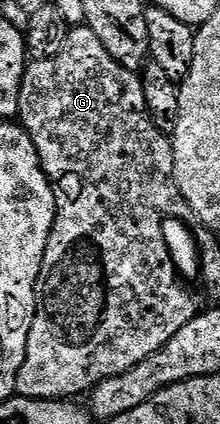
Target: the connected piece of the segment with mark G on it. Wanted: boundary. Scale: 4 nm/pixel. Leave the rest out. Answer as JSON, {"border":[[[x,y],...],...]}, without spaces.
{"border":[[[88,27],[70,28],[63,43],[62,50],[54,58],[42,61],[30,60],[25,66],[19,107],[17,108],[20,124],[31,135],[31,143],[35,143],[35,151],[41,160],[41,166],[49,179],[49,186],[55,195],[57,214],[51,227],[51,235],[47,239],[47,251],[43,255],[43,267],[37,280],[37,310],[31,323],[31,335],[27,335],[27,351],[23,359],[23,367],[19,367],[16,396],[35,399],[36,401],[64,401],[77,399],[77,396],[88,394],[100,381],[111,379],[115,375],[124,375],[149,357],[154,357],[191,319],[199,312],[197,297],[188,293],[181,284],[177,268],[169,254],[167,243],[163,239],[163,227],[166,217],[179,205],[177,182],[173,180],[173,142],[166,134],[155,127],[151,115],[147,111],[147,103],[143,99],[143,87],[140,76],[134,70],[115,63],[111,55],[107,55],[107,47],[99,43],[99,35]]]}

